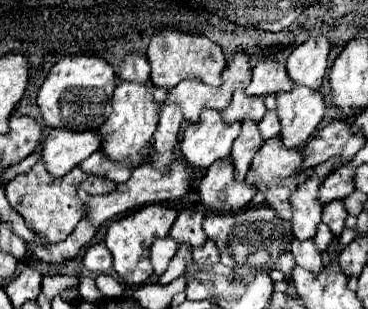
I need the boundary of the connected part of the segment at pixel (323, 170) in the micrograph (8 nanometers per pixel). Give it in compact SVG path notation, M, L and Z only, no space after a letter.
M341 158L327 160L315 168L315 174L309 176L297 192L291 196L291 208L293 208L293 234L301 240L313 238L317 224L321 222L323 204L319 202L319 186L323 180L335 170L335 164L339 164Z

